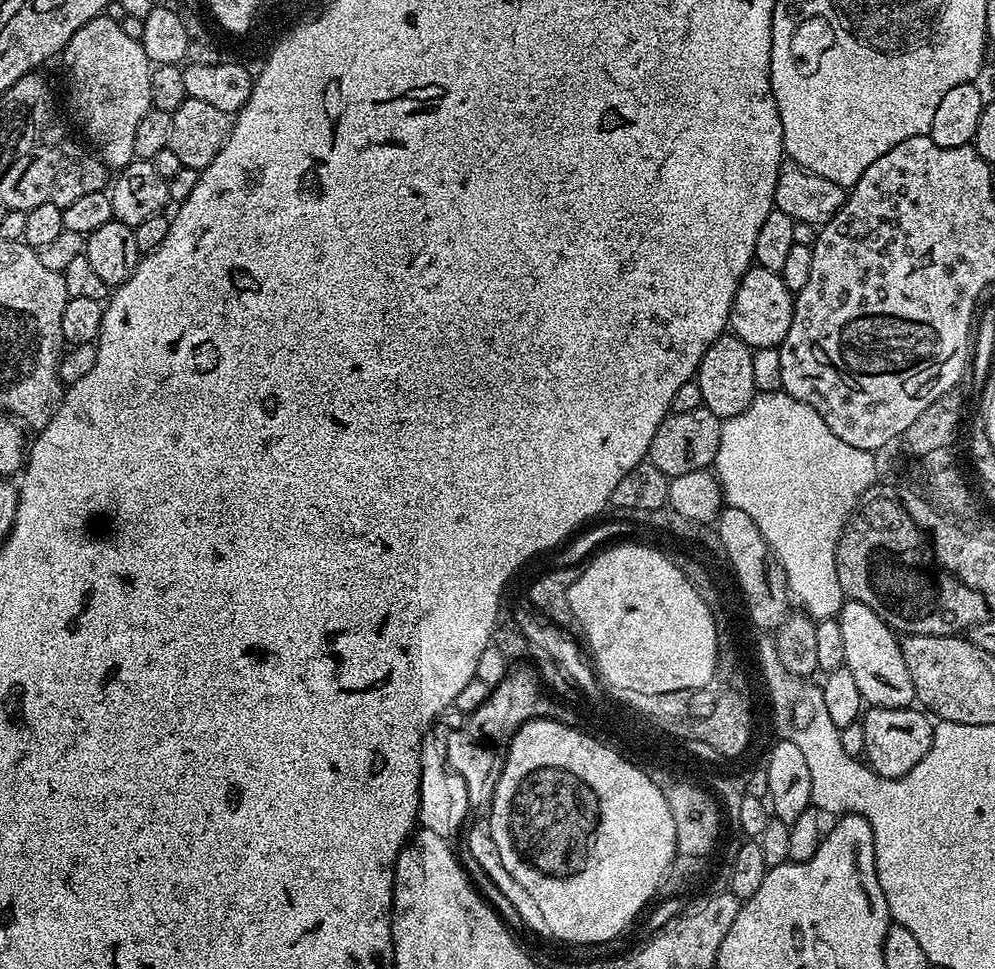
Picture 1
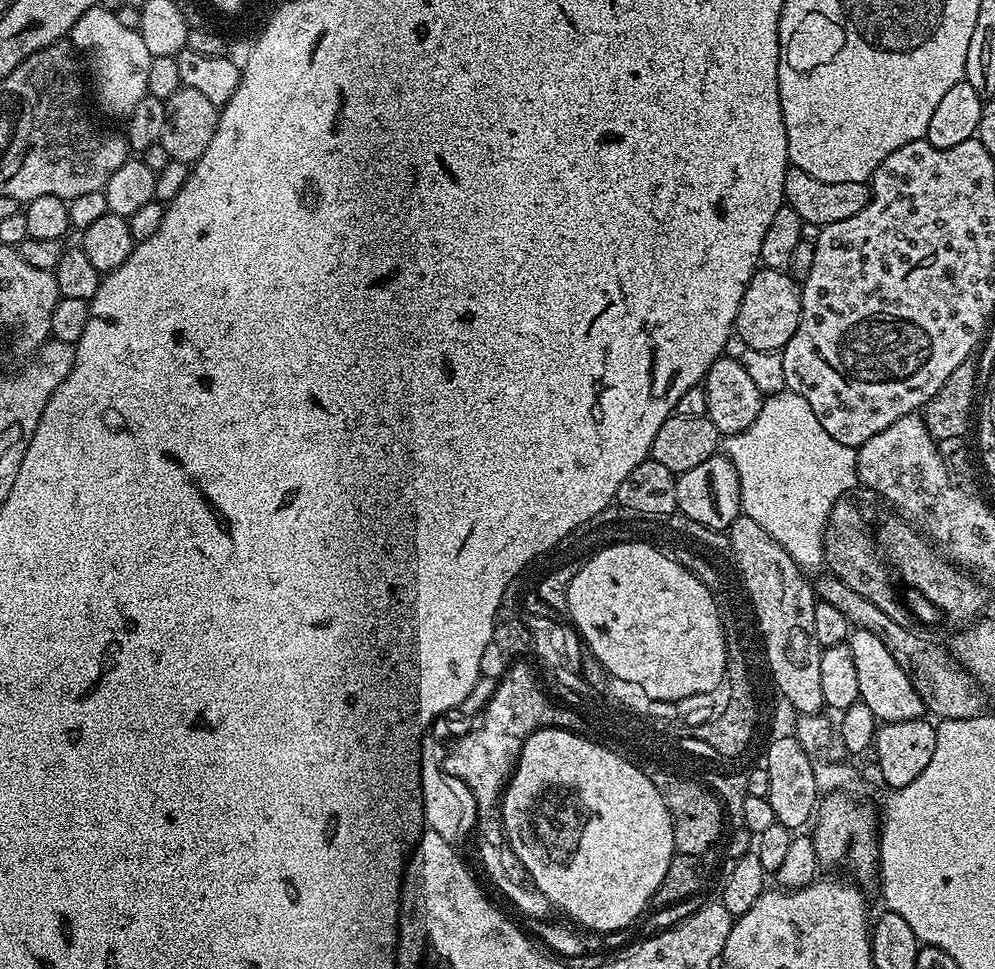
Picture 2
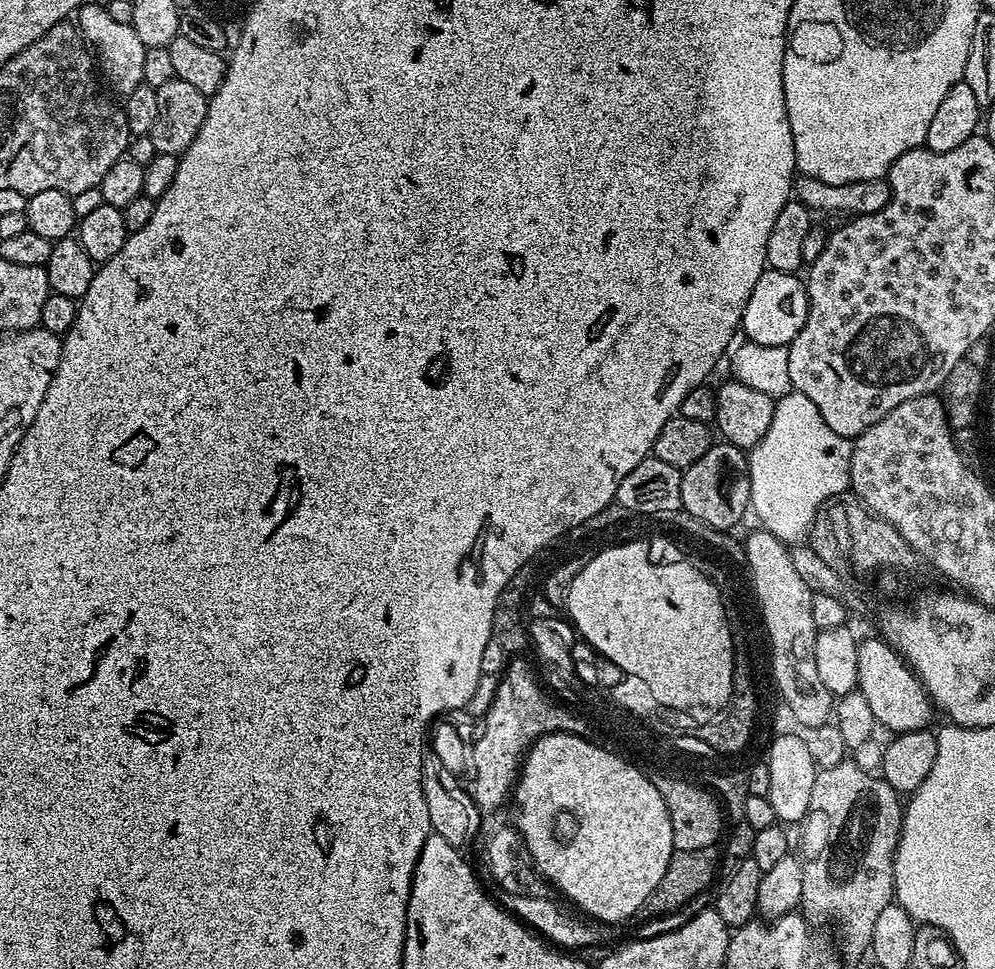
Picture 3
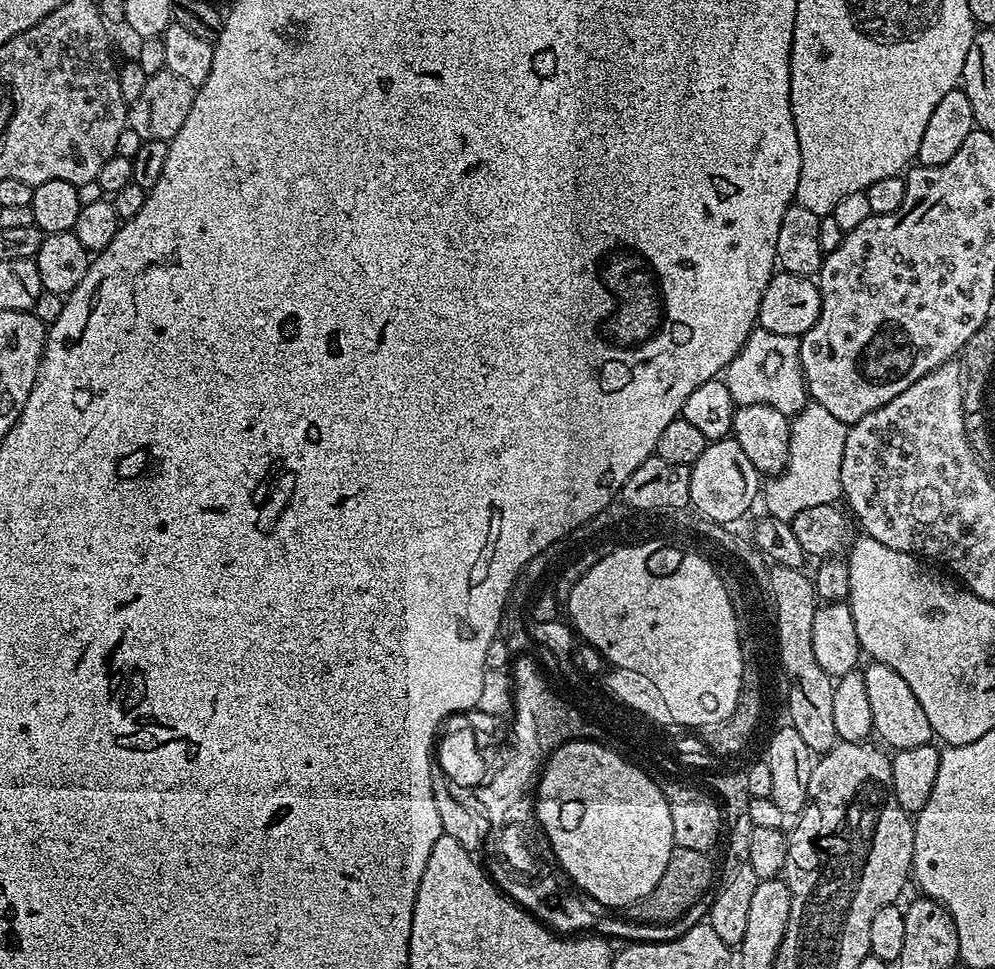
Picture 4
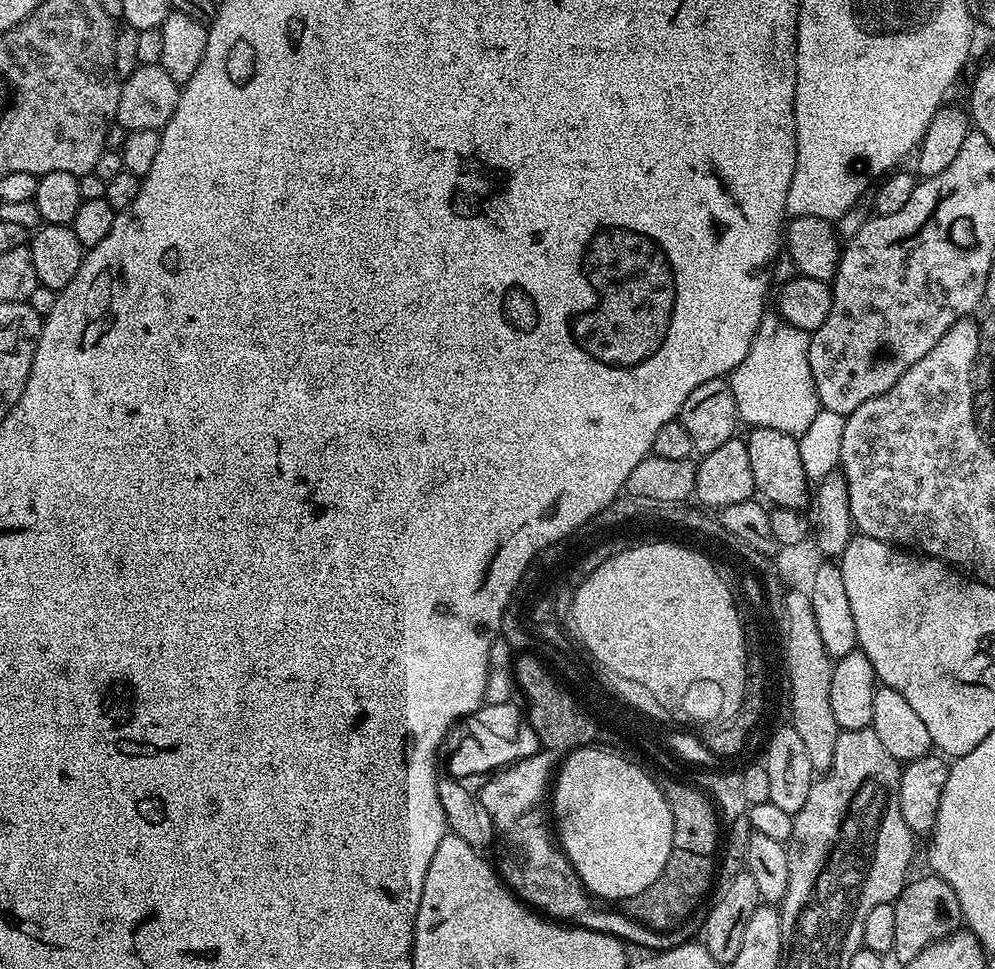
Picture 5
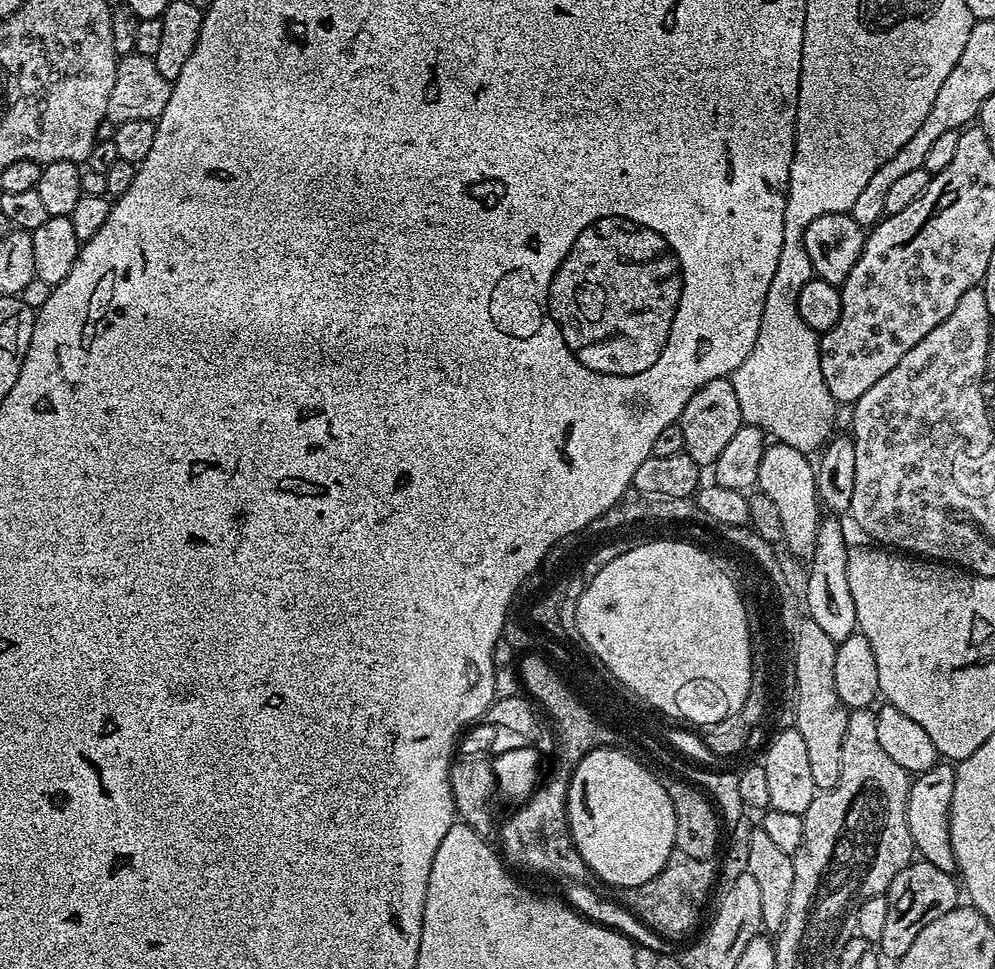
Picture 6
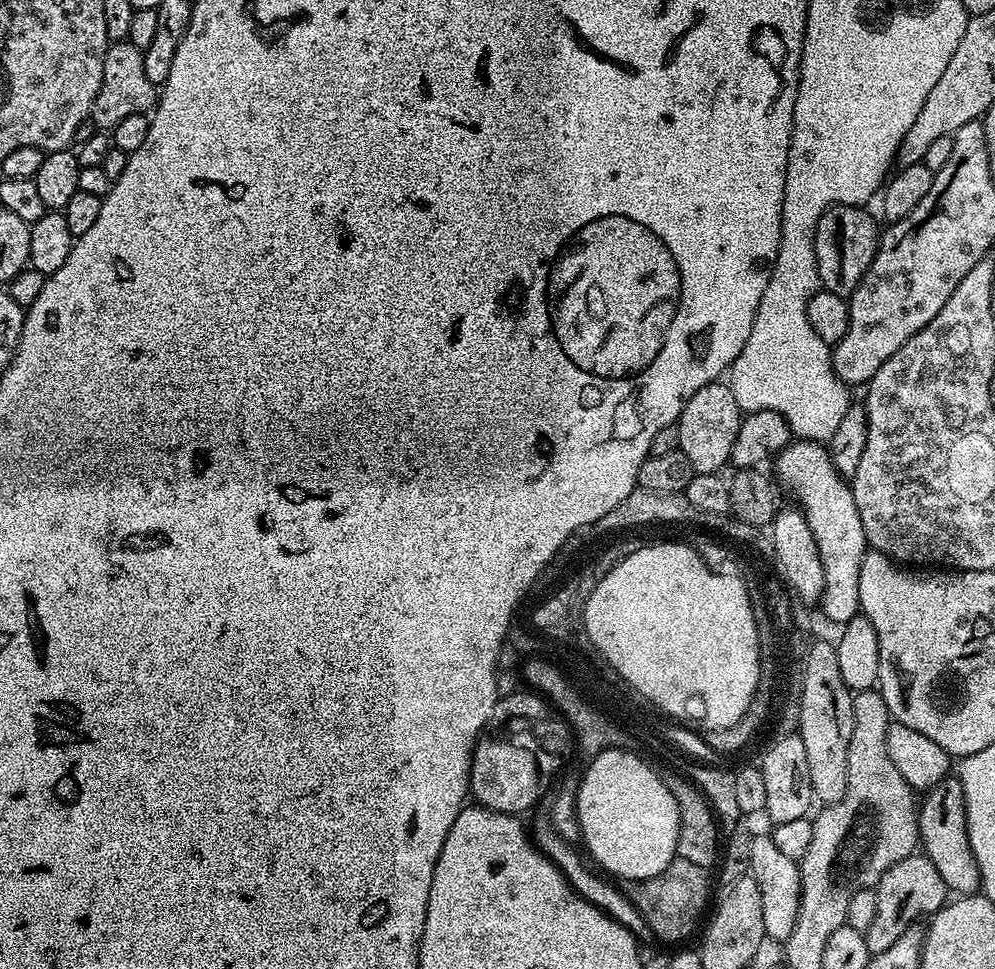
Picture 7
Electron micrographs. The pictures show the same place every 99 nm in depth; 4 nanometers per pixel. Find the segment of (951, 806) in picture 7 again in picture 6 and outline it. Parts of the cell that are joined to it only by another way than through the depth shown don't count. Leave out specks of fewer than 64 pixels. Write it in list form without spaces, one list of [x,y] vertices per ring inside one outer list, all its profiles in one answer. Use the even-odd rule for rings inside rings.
[[[937,762],[930,770],[919,773],[908,785],[906,802],[906,822],[910,826],[913,849],[919,859],[938,866],[938,870],[956,872],[954,846],[950,842],[950,802],[954,798],[954,778],[956,769],[951,763]]]

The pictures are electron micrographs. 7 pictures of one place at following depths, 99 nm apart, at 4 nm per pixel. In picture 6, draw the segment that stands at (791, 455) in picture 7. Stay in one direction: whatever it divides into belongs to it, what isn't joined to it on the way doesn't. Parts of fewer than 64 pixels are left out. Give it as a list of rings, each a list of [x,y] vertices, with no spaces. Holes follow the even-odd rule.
[[[824,518],[820,521],[816,549],[810,558],[812,569],[808,572],[808,585],[802,594],[803,603],[808,603],[807,619],[818,622],[824,633],[830,634],[834,641],[850,638],[857,631],[854,597],[850,594],[850,581],[846,578],[846,562],[850,544],[844,541],[844,532],[836,518]]]

